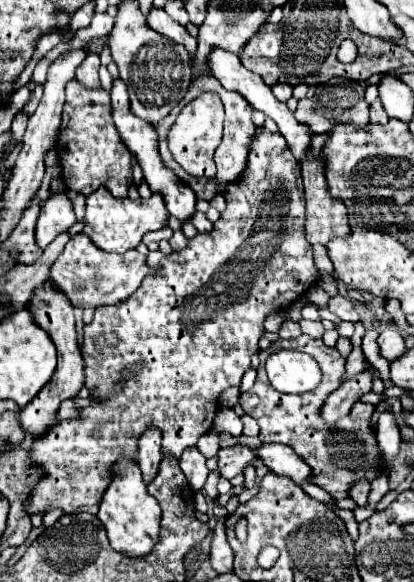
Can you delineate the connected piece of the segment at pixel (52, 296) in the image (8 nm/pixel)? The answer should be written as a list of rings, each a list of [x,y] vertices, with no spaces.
[[[48,282],[40,286],[38,292],[34,292],[28,310],[38,318],[38,324],[50,334],[50,338],[58,348],[58,372],[54,372],[54,380],[50,380],[50,384],[46,384],[46,388],[42,388],[42,392],[26,408],[20,410],[20,426],[36,440],[42,438],[52,426],[56,426],[56,412],[60,408],[60,402],[68,398],[76,398],[80,388],[84,386],[86,376],[84,376],[84,362],[78,348],[76,330],[74,330],[74,308],[66,300],[66,296],[62,296],[62,292],[54,292],[54,288],[50,288]]]

